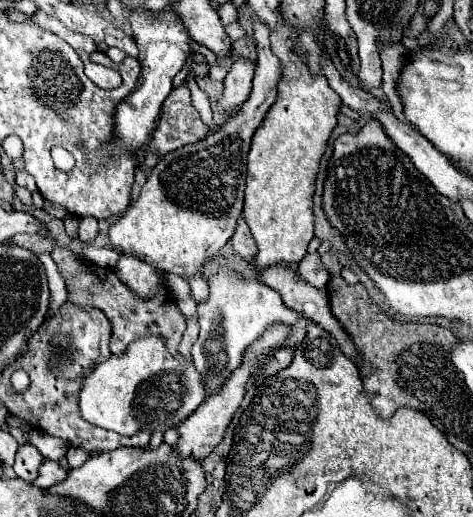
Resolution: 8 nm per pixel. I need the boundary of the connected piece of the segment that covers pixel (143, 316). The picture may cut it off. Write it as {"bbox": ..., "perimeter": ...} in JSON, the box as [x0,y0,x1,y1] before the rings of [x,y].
{"bbox":[41,225,187,355],"perimeter":[[[41,225],[41,235],[51,239],[53,241],[53,251],[51,251],[51,257],[53,261],[57,263],[59,267],[59,273],[61,277],[65,279],[65,285],[67,285],[67,293],[69,293],[69,299],[67,303],[73,303],[73,305],[79,305],[79,307],[99,307],[107,319],[111,321],[111,327],[113,327],[113,335],[111,335],[111,353],[113,355],[123,355],[129,347],[129,343],[137,341],[137,339],[143,339],[143,337],[163,337],[165,339],[165,347],[171,355],[177,355],[177,347],[181,343],[181,337],[183,337],[183,331],[187,327],[185,323],[185,317],[181,315],[181,311],[177,309],[173,297],[169,295],[167,289],[161,289],[159,295],[155,299],[149,299],[149,301],[141,301],[139,297],[135,297],[113,273],[113,269],[103,269],[103,267],[97,267],[93,263],[89,263],[83,255],[77,255],[73,253],[71,249],[67,247],[61,247],[57,243],[57,239],[53,237],[53,233],[47,229],[47,225]]]}

